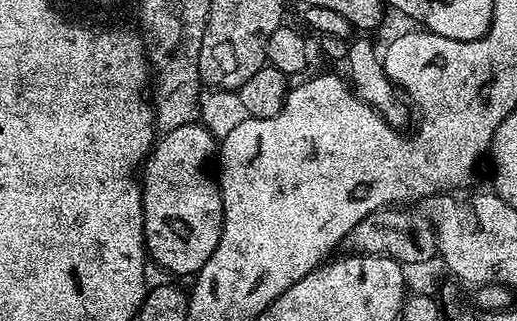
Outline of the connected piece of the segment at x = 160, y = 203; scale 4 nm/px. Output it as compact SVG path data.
M202 123L186 125L185 127L177 127L168 133L163 133L161 140L152 148L141 169L141 184L143 187L143 234L147 240L147 252L152 262L160 265L161 268L166 269L176 278L187 276L190 278L192 275L198 274L199 269L205 267L209 255L213 255L213 251L221 239L221 231L223 230L223 191L219 188L216 174L213 172L213 158L216 156L216 153L217 138Z

